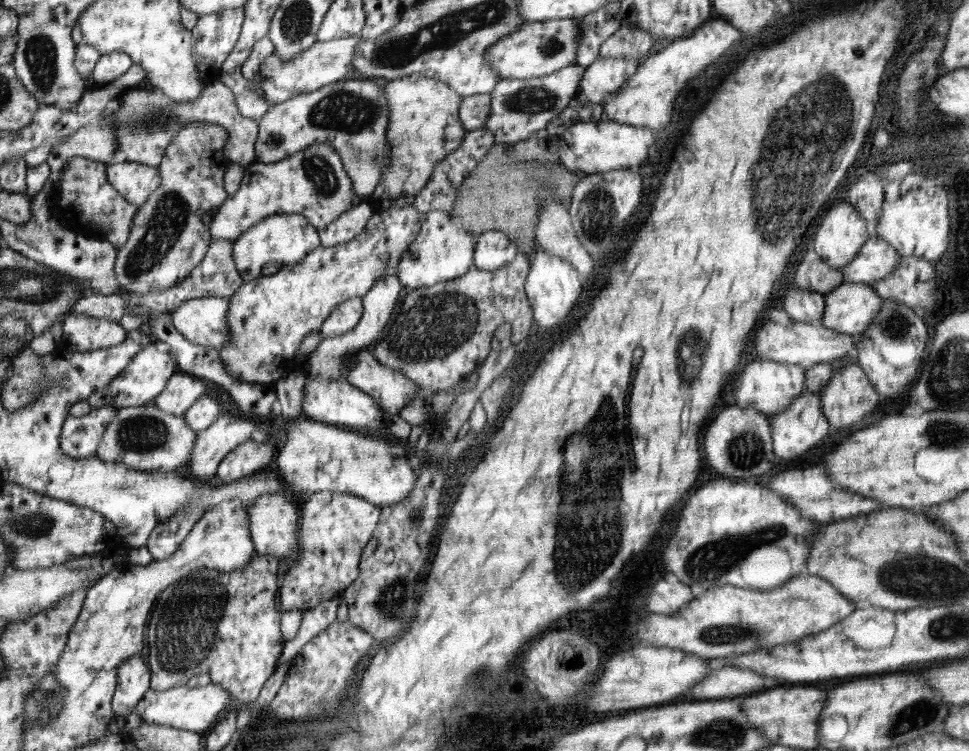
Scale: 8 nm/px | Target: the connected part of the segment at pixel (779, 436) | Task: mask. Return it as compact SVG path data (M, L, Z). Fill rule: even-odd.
M806 388L792 401L792 406L788 407L788 410L778 415L769 415L769 418L775 455L784 460L798 457L822 444L831 430L829 421L823 412L821 396Z

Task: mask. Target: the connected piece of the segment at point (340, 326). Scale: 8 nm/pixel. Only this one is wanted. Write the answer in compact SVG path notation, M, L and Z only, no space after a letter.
M355 297L346 300L328 316L319 334L323 338L347 335L348 332L353 331L359 325L362 317L363 301L361 298Z

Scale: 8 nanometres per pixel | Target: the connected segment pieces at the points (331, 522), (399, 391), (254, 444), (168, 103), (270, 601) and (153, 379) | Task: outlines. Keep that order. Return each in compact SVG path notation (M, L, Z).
M320 491L303 499L299 506L301 518L300 534L300 559L292 565L286 566L283 583L284 588L280 590L280 600L283 606L282 612L300 611L306 612L327 600L336 598L341 591L346 590L352 583L359 579L359 564L362 562L363 551L366 550L375 528L379 524L379 516L382 508L372 504L364 497L356 496L349 492Z
M371 348L353 356L347 375L344 379L350 384L379 400L379 406L384 408L387 419L400 414L412 397L420 397L420 384L408 380L408 376L387 368L386 365L380 365Z
M248 440L219 464L217 482L221 484L238 483L252 476L254 472L266 470L272 464L274 446L270 442Z
M219 80L210 82L210 86L207 86L207 90L204 90L202 96L199 96L199 99L190 100L189 102L174 101L171 97L168 97L166 93L154 90L148 86L126 90L118 98L120 107L114 109L114 114L116 114L116 126L118 126L116 136L119 137L119 151L122 152L122 154L126 154L126 161L128 162L136 162L148 165L149 167L158 168L167 149L171 146L172 142L174 142L174 136L176 136L186 124L192 124L192 122L220 124L222 128L226 128L228 132L231 133L230 139L226 137L228 161L238 162L242 166L250 168L252 164L256 163L256 159L259 158L255 150L255 142L259 136L259 123L252 118L243 116L240 111L238 111L231 89L222 84Z
M272 555L255 556L248 567L235 570L235 572L218 572L216 569L200 569L194 574L184 576L179 581L170 584L168 588L163 590L163 594L156 601L156 606L152 609L151 622L148 623L148 648L146 654L148 655L148 667L151 668L151 689L156 691L167 691L172 687L185 686L189 678L199 674L209 674L211 682L220 684L222 688L226 688L232 696L236 696L238 702L241 704L248 704L255 701L262 690L262 686L266 684L266 680L274 674L276 670L276 660L278 656L282 655L282 644L286 640L282 640L280 634L280 612L278 612L278 600L276 600L276 592L278 592L278 559Z
M151 342L127 365L121 375L116 376L108 386L94 392L88 398L90 408L114 406L114 408L123 409L151 404L164 390L168 378L174 376L174 372L176 372L176 364L171 354L166 354L166 351L160 352L158 344Z

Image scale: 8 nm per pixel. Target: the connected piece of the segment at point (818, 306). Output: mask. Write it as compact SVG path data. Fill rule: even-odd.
M790 288L782 300L786 314L798 323L814 324L822 318L825 308L824 296L812 290Z

